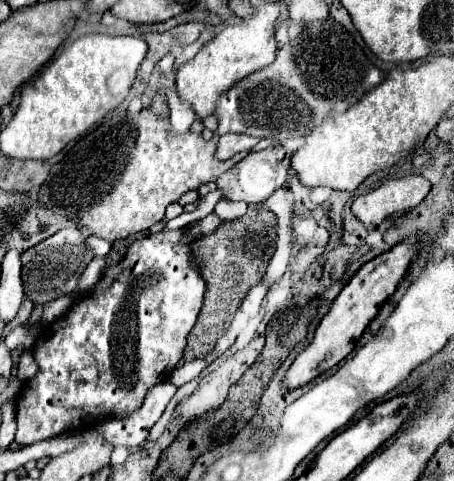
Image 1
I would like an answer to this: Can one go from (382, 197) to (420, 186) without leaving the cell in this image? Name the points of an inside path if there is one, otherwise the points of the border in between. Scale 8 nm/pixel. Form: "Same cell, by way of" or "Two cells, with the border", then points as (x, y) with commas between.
Same cell, by way of (395, 187)

